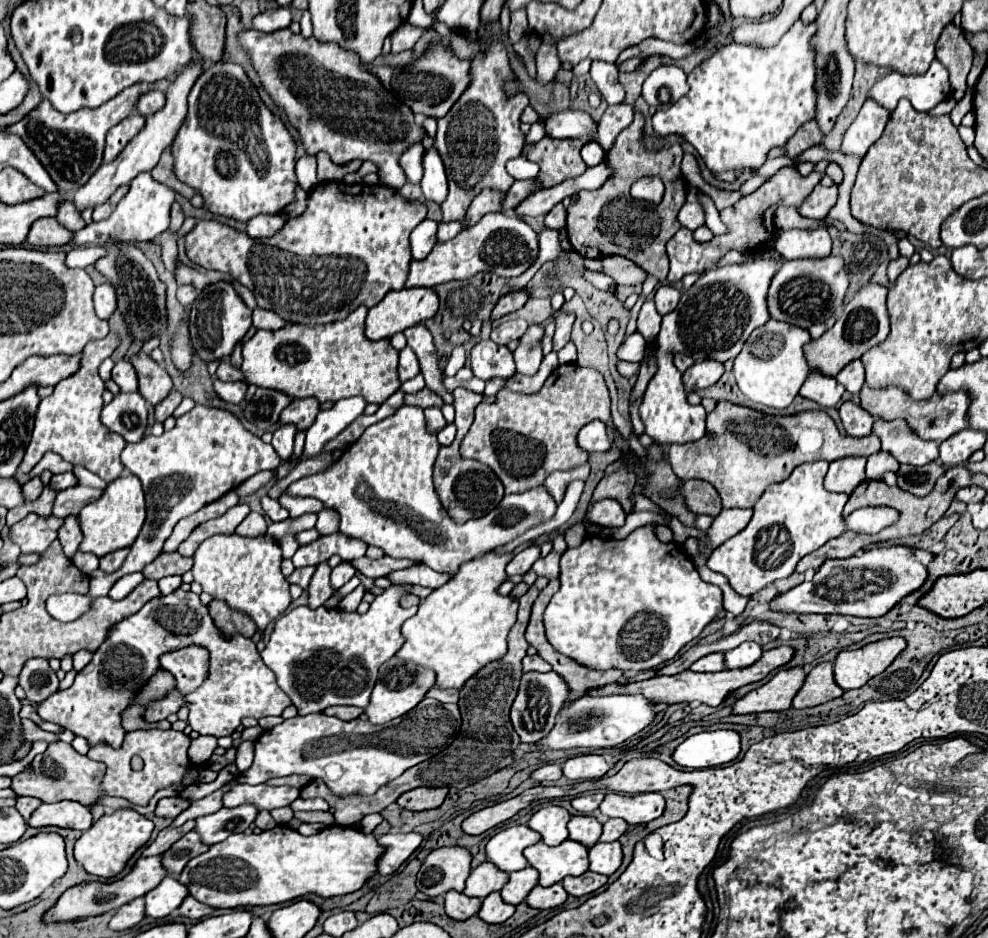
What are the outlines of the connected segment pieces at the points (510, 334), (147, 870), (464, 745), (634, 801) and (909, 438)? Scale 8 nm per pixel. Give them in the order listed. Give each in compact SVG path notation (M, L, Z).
M510 319L510 321L504 321L498 327L494 327L490 333L490 339L498 345L508 345L510 341L518 341L520 335L526 331L526 327L528 327L528 323L524 319Z
M140 857L134 865L134 869L118 881L112 883L86 883L84 887L72 887L68 889L58 903L46 913L48 921L74 921L74 919L84 919L84 917L94 917L100 913L106 913L110 909L118 909L124 903L136 899L136 897L144 897L146 893L150 893L154 887L158 887L158 883L168 875L168 871L162 867L162 857Z
M530 587L528 593L520 597L518 621L510 629L506 655L488 663L488 665L484 665L460 689L458 707L460 707L460 713L462 713L462 723L472 723L472 737L464 735L464 737L454 739L454 743L450 747L446 747L444 751L440 751L438 755L434 755L434 759L428 759L426 763L418 763L418 767L412 767L410 771L402 773L398 779L386 783L374 795L338 797L322 781L316 779L300 791L300 797L304 797L304 799L308 799L308 797L326 799L330 803L330 807L336 809L333 812L335 824L351 826L356 825L358 821L362 821L362 817L368 815L368 813L380 813L382 809L386 809L390 803L394 803L402 793L406 793L410 789L416 789L416 787L456 787L456 789L464 789L470 783L474 783L478 779L484 779L486 775L492 775L492 773L508 767L512 763L512 753L520 743L516 731L510 727L510 707L512 707L512 701L516 697L518 683L520 683L520 677L522 677L522 659L528 651L528 641L525 639L526 625L528 625L532 605L534 599L538 597L538 593L540 591L536 587Z
M606 793L600 811L610 819L624 819L628 825L642 825L662 815L664 797L660 793L640 793L632 797Z
M876 419L872 433L880 437L882 451L894 455L898 463L922 467L938 459L938 443L918 439L918 435L914 435L906 423L902 423L902 419L896 419L892 423L878 423Z

